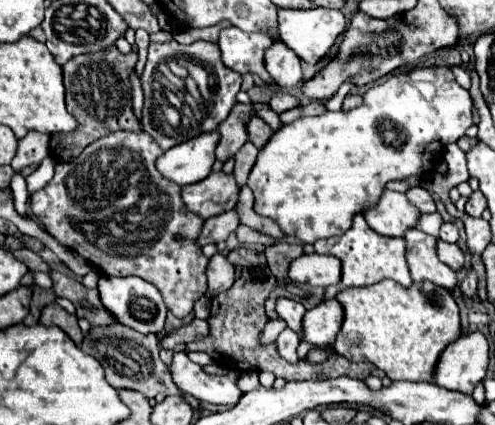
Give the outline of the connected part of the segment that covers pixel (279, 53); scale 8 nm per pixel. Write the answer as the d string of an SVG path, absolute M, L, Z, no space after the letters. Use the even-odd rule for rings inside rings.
M280 39L274 41L264 51L264 67L268 69L270 77L284 89L302 85L300 57L288 45L284 45Z

